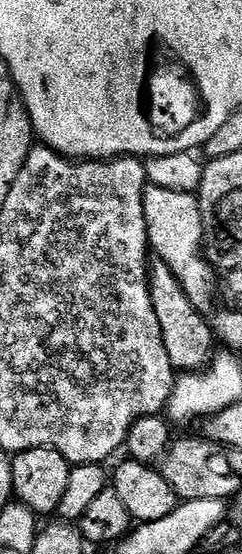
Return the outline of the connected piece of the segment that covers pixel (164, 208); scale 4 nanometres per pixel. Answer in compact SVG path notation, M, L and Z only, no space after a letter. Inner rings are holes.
M148 185L143 192L143 215L147 225L147 241L154 257L171 269L192 300L209 297L211 289L214 286L216 289L217 278L215 282L216 271L207 261L204 251L199 251L199 245L205 242L205 231L198 197Z

